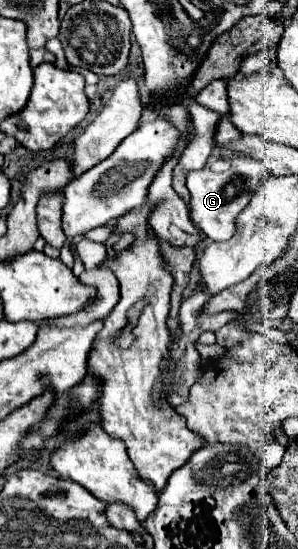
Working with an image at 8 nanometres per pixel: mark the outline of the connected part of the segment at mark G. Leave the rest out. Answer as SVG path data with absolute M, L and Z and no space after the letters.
M238 156L230 160L230 168L224 172L214 172L210 166L204 166L202 170L194 170L188 174L188 190L192 194L190 202L190 218L196 226L202 228L202 232L210 240L226 240L234 234L234 220L236 216L246 208L250 198L260 186L260 180L264 176L264 166L258 160Z

